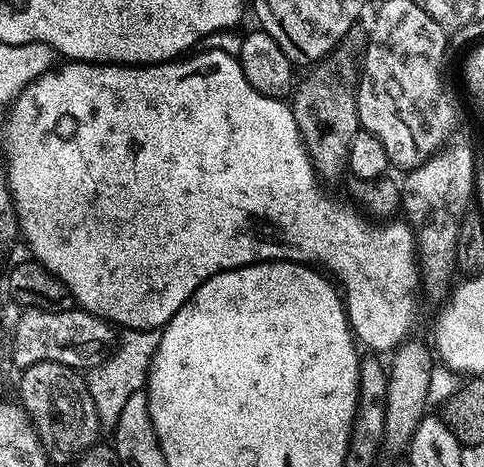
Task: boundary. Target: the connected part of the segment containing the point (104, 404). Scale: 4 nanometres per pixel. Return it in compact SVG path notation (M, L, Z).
M123 329L118 334L117 344L103 362L86 374L87 390L93 399L93 407L97 407L97 419L104 430L114 430L129 397L146 386L147 372L151 370L151 360L159 346L159 334L158 329Z

